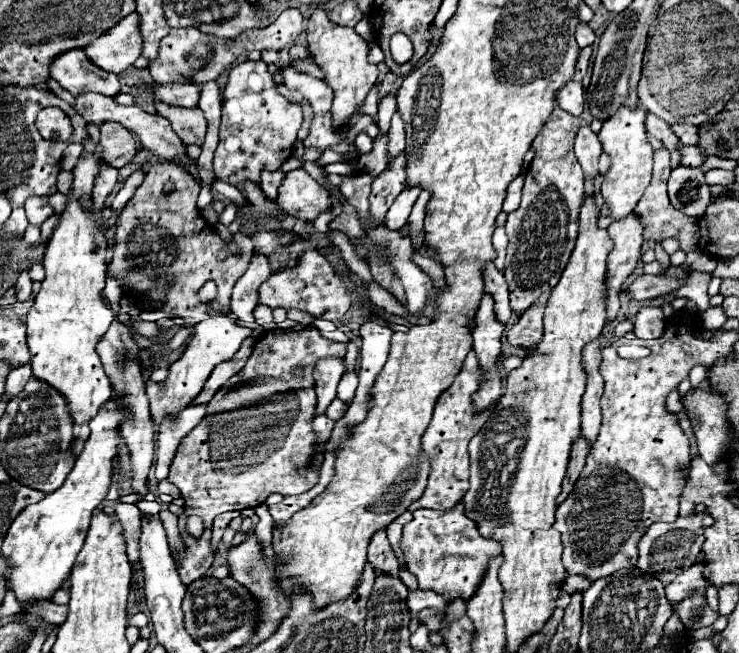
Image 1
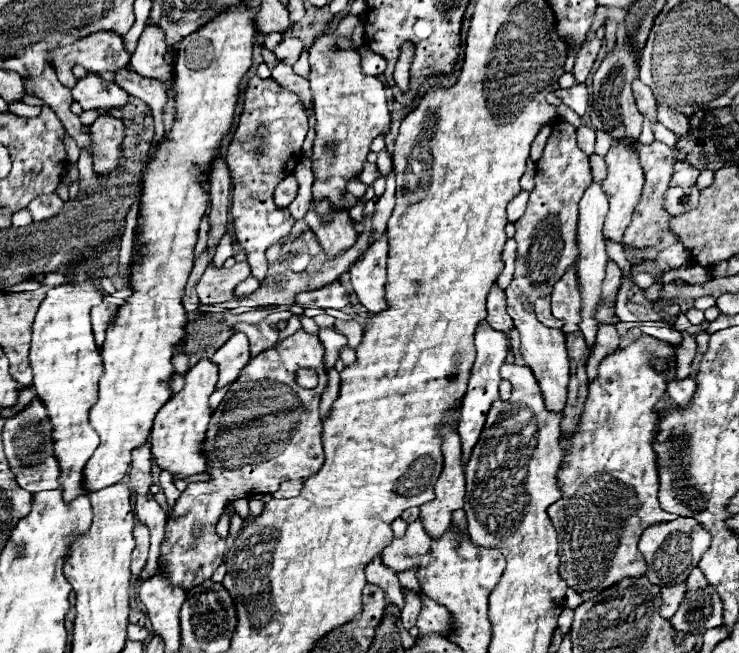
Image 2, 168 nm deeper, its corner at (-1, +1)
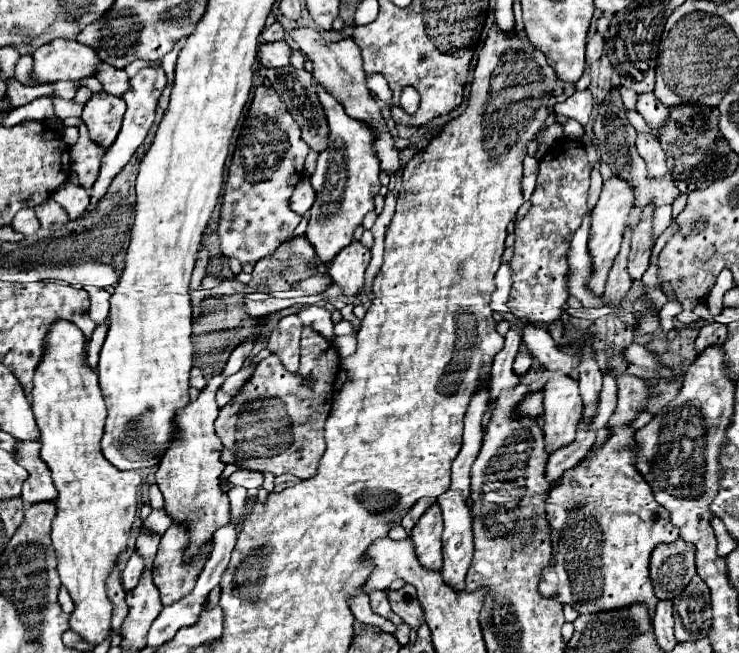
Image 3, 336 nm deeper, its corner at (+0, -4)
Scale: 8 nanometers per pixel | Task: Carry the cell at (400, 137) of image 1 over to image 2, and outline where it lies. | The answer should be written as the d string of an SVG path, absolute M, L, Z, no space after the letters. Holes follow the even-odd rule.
M390 170L390 174L386 176L386 192L380 196L380 200L376 204L376 220L374 220L374 224L376 224L376 236L386 230L388 216L392 214L392 208L394 208L394 190L396 190L394 176L396 176L396 172Z

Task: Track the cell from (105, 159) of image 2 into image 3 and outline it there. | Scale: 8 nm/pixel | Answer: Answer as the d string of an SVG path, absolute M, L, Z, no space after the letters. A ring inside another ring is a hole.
M81 123L79 127L79 139L77 143L71 147L71 169L79 179L79 185L85 189L91 189L97 173L99 173L99 161L103 159L105 151L99 149L99 145L95 145L89 139L87 127Z

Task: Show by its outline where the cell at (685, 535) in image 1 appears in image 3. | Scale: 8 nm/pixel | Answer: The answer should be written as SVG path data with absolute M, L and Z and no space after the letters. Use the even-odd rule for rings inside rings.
M681 539L671 545L657 545L649 569L657 599L675 599L695 575L695 547Z

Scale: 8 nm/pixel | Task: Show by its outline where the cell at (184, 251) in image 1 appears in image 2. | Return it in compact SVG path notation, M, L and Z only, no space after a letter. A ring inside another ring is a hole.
M214 262L208 264L206 272L196 284L196 294L200 304L212 306L212 304L222 304L234 298L234 286L250 276L248 262L234 264L232 268L216 268Z

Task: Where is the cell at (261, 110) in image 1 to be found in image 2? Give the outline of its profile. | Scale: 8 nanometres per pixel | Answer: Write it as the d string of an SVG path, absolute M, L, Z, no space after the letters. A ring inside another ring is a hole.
M252 78L242 96L244 112L240 114L232 142L228 144L226 164L232 180L234 234L240 242L240 248L248 254L252 276L262 282L268 270L268 246L284 238L296 222L286 208L276 208L272 200L272 188L276 188L284 176L292 174L296 162L300 160L302 142L308 132L308 116L300 98L294 92L278 86L272 78Z

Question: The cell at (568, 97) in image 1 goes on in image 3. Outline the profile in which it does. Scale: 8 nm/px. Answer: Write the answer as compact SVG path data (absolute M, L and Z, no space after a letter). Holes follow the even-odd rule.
M575 91L565 103L555 105L557 115L565 115L569 119L575 119L581 125L589 123L591 111L593 111L593 97L591 91Z

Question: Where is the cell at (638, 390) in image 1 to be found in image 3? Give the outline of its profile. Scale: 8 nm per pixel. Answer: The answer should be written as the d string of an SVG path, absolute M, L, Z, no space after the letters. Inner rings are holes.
M621 375L617 379L619 385L619 403L617 411L609 419L611 437L599 451L589 451L589 459L581 461L577 467L563 473L563 481L551 489L549 501L545 501L547 511L547 523L551 527L551 547L553 547L553 559L547 569L541 573L539 593L541 597L557 599L563 605L571 605L581 615L599 613L599 611L613 611L623 609L629 605L645 605L649 611L649 619L655 615L655 607L659 599L653 593L651 577L649 577L649 557L651 551L659 543L673 543L679 539L679 531L671 525L669 511L659 505L653 497L651 487L647 481L637 473L633 459L635 459L635 431L627 427L627 423L641 413L647 397L647 385L643 379L635 375Z

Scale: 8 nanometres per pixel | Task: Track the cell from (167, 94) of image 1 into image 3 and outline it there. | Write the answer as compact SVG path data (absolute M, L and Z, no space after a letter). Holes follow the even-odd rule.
M99 63L95 67L95 71L93 71L93 77L99 79L99 83L103 85L103 91L109 93L109 95L121 97L127 91L129 77L127 77L127 73L123 69L115 69L115 67Z

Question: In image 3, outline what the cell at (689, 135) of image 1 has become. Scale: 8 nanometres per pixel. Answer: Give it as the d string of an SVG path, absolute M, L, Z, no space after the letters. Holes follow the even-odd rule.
M639 93L637 95L637 113L651 125L659 127L667 119L669 109L653 95L653 93Z

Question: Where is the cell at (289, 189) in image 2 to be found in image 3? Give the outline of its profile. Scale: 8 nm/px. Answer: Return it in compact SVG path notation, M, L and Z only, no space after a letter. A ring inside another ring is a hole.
M303 177L303 181L299 181L299 185L295 187L295 193L291 197L291 209L295 213L303 215L305 211L311 209L313 201L315 201L315 191L313 191L313 187L309 183L309 177Z

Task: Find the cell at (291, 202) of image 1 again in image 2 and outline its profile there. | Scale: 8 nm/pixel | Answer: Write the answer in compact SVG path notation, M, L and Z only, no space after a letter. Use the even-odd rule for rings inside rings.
M312 200L304 220L314 230L328 256L336 256L356 242L356 230L350 224L348 212L332 208L330 200Z

